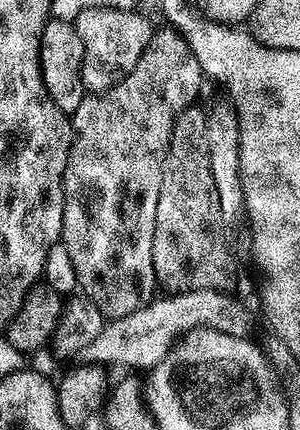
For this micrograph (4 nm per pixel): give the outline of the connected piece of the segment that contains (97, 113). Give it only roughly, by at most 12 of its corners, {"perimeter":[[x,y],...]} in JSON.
{"perimeter":[[174,29],[70,116],[61,241],[108,320],[156,294],[175,119],[205,76]]}

